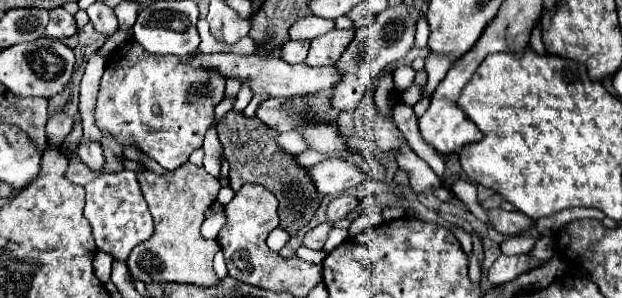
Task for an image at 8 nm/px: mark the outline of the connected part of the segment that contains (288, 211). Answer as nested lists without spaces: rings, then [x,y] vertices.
[[[227,112],[217,124],[217,136],[223,146],[223,156],[231,166],[229,186],[233,190],[239,190],[245,182],[265,186],[279,200],[279,228],[287,230],[289,234],[295,234],[313,218],[315,210],[321,204],[321,196],[315,186],[311,186],[305,168],[297,166],[291,156],[277,150],[273,142],[275,130],[259,122],[259,118],[247,118],[239,112]]]

